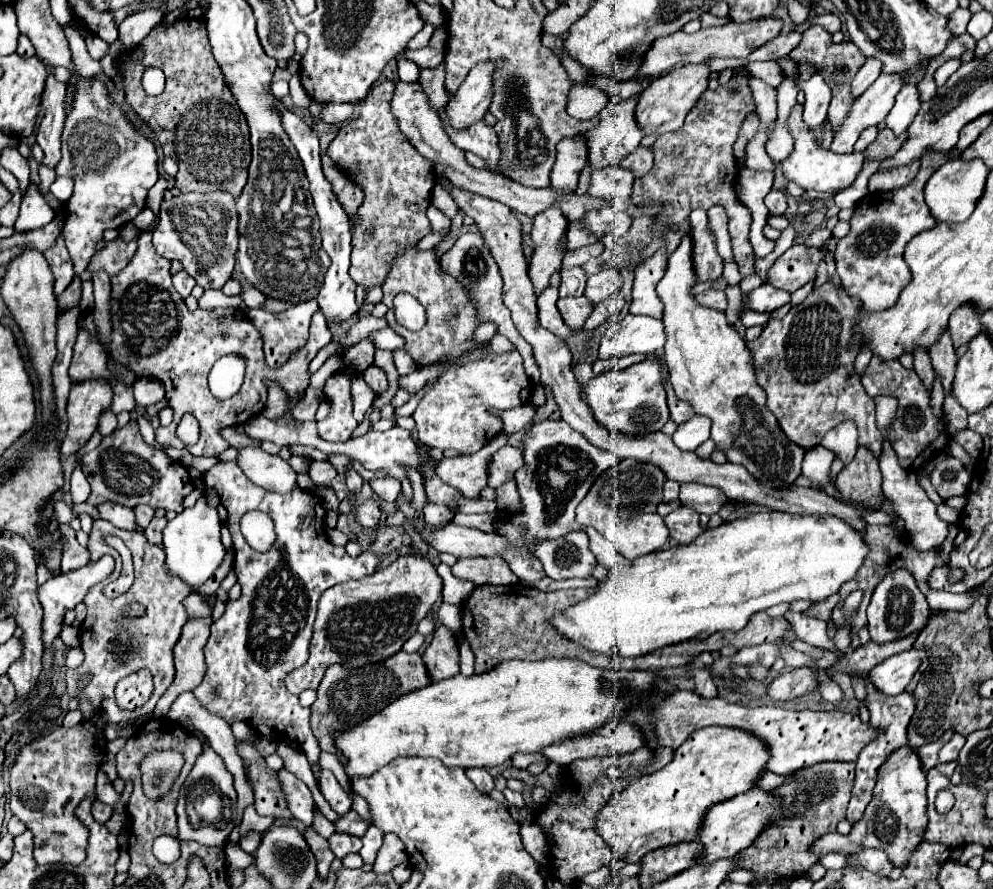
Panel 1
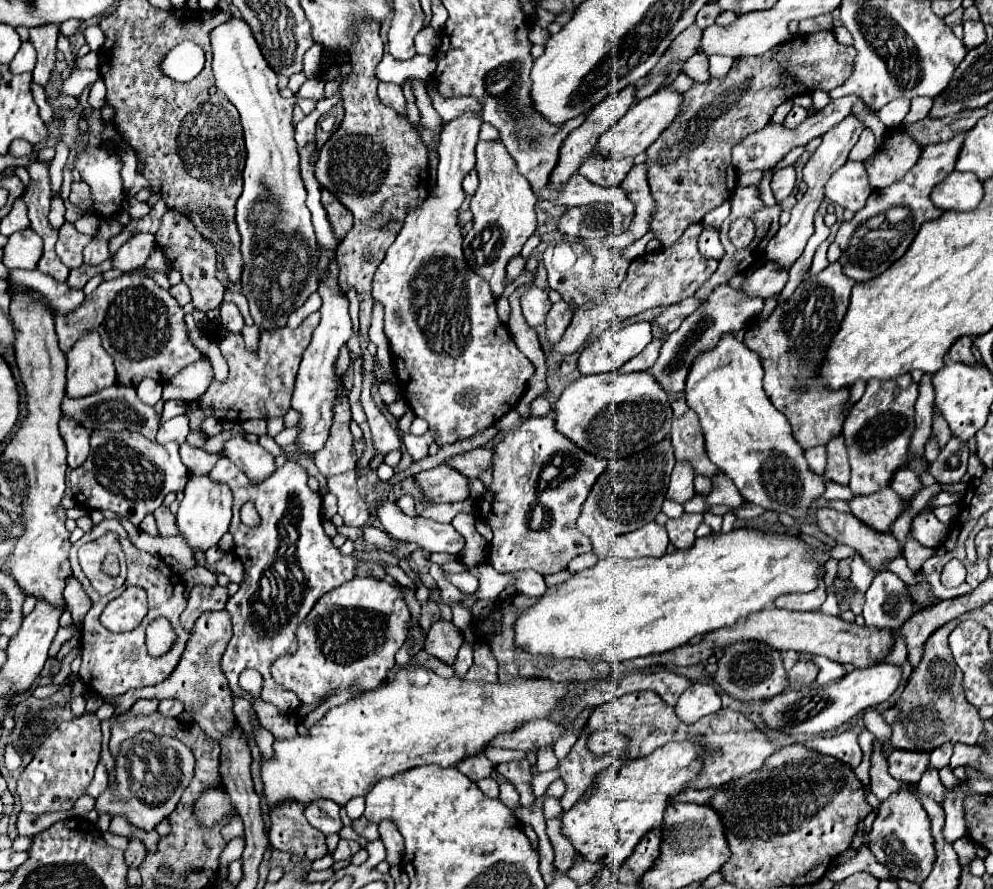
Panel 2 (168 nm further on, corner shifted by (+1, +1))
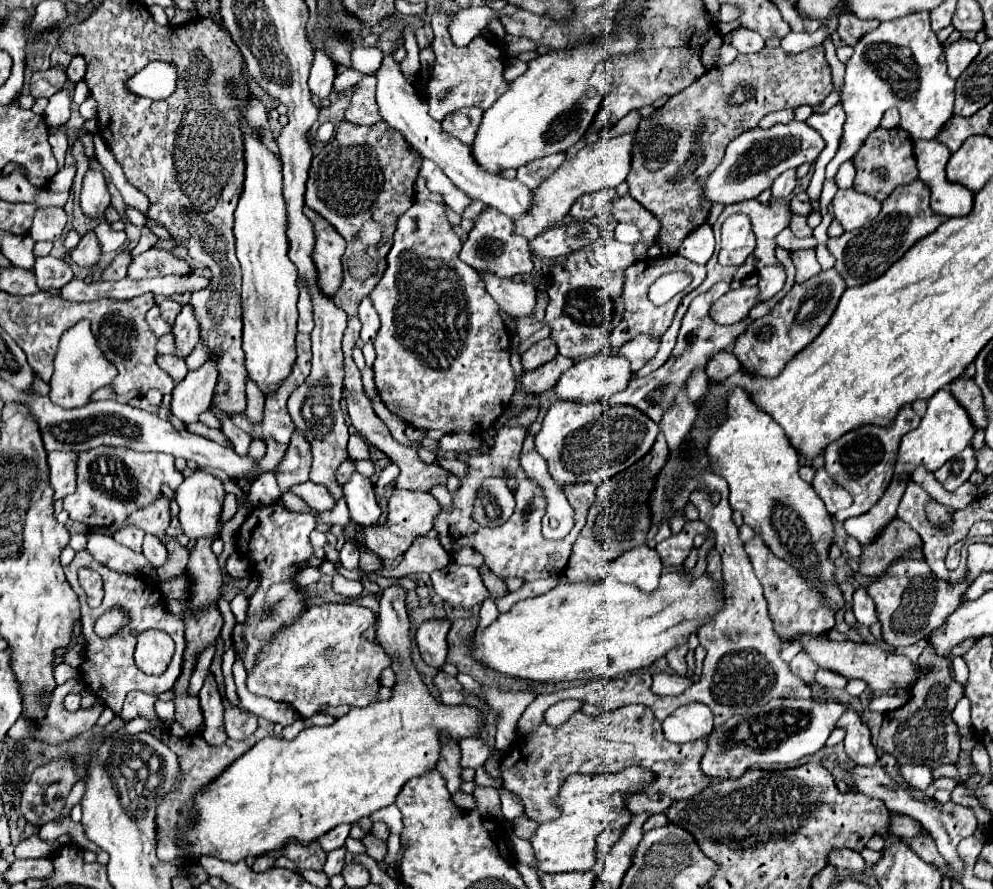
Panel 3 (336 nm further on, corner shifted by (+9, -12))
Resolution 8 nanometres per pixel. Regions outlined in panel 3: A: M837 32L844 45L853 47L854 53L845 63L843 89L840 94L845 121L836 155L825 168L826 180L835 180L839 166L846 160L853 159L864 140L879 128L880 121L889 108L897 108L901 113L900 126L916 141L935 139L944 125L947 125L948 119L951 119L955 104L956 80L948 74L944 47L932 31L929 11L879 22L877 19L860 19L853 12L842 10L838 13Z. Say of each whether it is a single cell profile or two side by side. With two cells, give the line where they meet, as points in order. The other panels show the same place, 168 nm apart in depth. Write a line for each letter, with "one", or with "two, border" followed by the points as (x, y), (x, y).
A: two, border (880, 22), (866, 33), (852, 46)

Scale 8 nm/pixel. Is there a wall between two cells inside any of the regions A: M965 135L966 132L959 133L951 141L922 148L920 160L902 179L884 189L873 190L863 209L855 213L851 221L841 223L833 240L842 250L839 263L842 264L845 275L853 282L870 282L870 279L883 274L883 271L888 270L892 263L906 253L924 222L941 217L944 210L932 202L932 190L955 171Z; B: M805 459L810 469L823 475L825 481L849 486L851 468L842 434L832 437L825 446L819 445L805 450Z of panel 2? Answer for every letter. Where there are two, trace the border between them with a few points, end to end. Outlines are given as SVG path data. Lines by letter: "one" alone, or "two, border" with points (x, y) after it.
A: one
B: two, border (825, 445), (826, 462), (822, 471), (823, 474)

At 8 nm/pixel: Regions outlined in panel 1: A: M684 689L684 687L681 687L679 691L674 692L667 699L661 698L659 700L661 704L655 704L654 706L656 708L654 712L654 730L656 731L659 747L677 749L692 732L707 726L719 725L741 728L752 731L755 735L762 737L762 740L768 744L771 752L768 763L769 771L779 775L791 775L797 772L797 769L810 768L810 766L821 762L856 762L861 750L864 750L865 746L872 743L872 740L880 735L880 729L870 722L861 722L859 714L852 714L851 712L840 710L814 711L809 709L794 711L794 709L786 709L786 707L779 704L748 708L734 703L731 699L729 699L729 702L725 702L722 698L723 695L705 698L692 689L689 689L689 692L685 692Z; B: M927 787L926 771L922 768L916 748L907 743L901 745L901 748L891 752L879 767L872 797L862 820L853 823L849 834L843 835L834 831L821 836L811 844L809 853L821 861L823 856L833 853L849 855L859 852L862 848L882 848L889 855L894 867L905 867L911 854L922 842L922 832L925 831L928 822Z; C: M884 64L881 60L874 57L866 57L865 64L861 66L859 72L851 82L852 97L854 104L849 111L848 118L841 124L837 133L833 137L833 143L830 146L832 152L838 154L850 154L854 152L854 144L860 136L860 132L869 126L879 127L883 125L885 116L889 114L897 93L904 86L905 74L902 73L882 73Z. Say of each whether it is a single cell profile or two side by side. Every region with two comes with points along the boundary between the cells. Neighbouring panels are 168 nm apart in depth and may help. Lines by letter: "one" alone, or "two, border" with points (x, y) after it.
A: one
B: one
C: two, border (882, 73), (868, 86), (854, 99)

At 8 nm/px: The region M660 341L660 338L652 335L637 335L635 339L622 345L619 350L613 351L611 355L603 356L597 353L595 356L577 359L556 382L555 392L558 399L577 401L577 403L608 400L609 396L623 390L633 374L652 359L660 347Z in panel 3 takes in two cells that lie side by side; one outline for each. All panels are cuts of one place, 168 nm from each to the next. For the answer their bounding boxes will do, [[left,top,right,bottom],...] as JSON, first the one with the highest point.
[[616,335,660,374],[555,351,632,403]]

